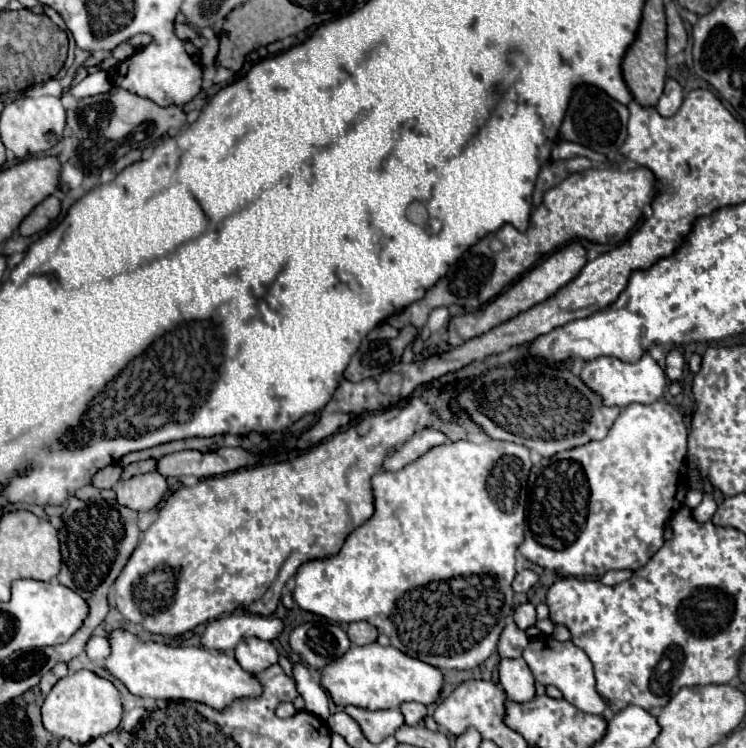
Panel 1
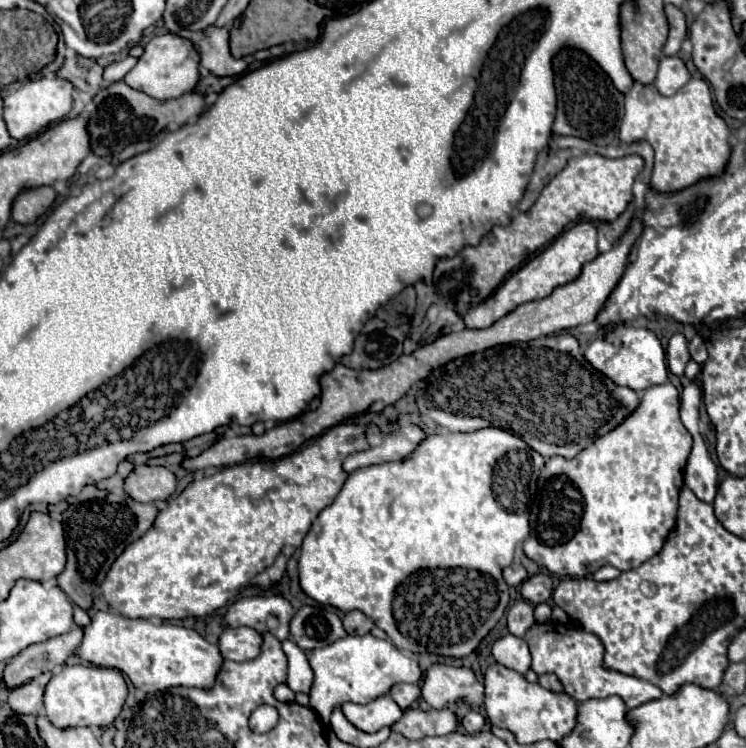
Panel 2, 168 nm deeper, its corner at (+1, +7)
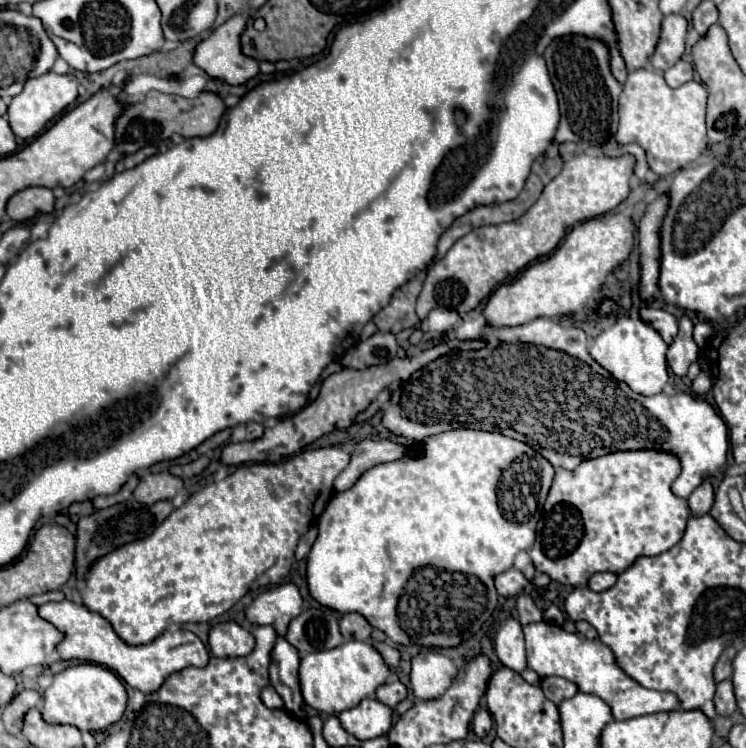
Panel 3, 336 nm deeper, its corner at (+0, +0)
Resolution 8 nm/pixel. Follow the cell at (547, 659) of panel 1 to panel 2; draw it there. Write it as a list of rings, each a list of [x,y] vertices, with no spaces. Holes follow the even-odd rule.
[[[557,621],[535,623],[525,633],[523,639],[527,641],[531,657],[533,657],[531,669],[537,675],[545,675],[545,673],[557,675],[561,685],[563,685],[563,691],[579,703],[589,701],[589,699],[605,699],[611,695],[619,695],[627,703],[629,709],[635,709],[647,701],[659,699],[663,695],[661,689],[651,685],[649,681],[605,669],[603,667],[603,647],[601,647],[599,637],[595,637],[579,627],[559,625]]]

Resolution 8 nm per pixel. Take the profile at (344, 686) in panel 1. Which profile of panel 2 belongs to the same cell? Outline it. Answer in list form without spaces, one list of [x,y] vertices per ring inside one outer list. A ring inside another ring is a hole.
[[[347,635],[333,645],[313,649],[309,663],[315,673],[315,681],[309,693],[311,709],[321,717],[325,725],[329,723],[331,711],[347,701],[369,703],[377,697],[389,695],[389,689],[397,683],[419,683],[423,677],[417,659],[401,653],[389,639],[377,639],[373,635]]]

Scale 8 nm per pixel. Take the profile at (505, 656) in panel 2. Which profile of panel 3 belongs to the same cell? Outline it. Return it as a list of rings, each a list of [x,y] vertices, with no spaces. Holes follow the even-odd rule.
[[[508,618],[496,634],[494,650],[500,658],[500,662],[514,670],[522,672],[526,668],[526,650],[524,650],[524,636],[522,636],[522,624],[516,618]]]

